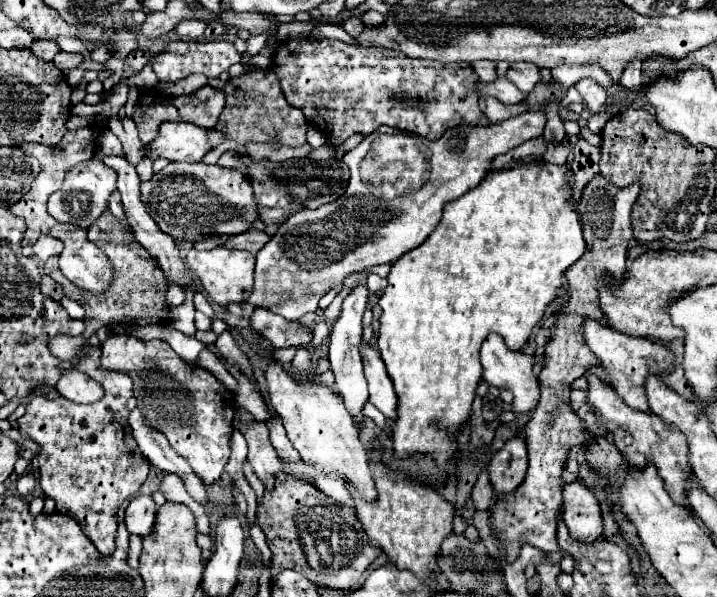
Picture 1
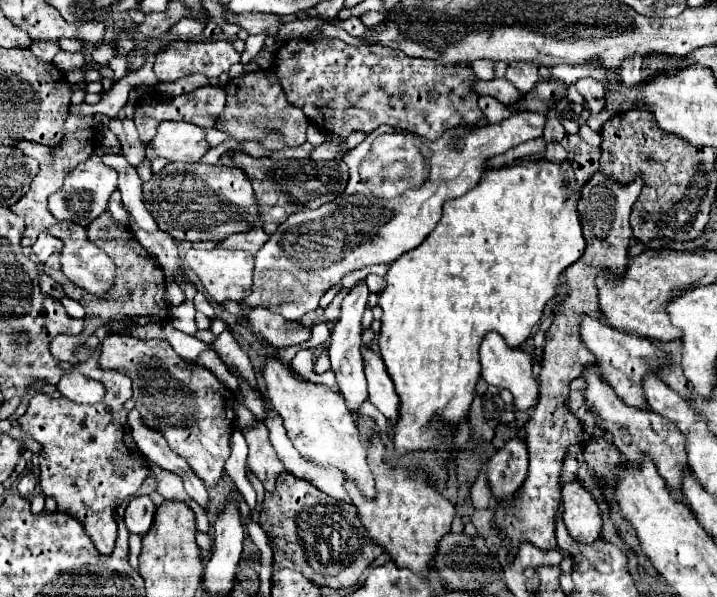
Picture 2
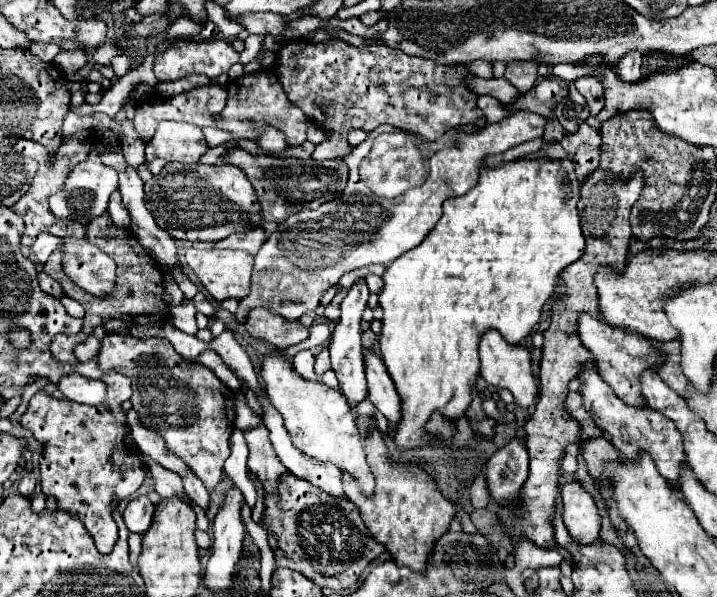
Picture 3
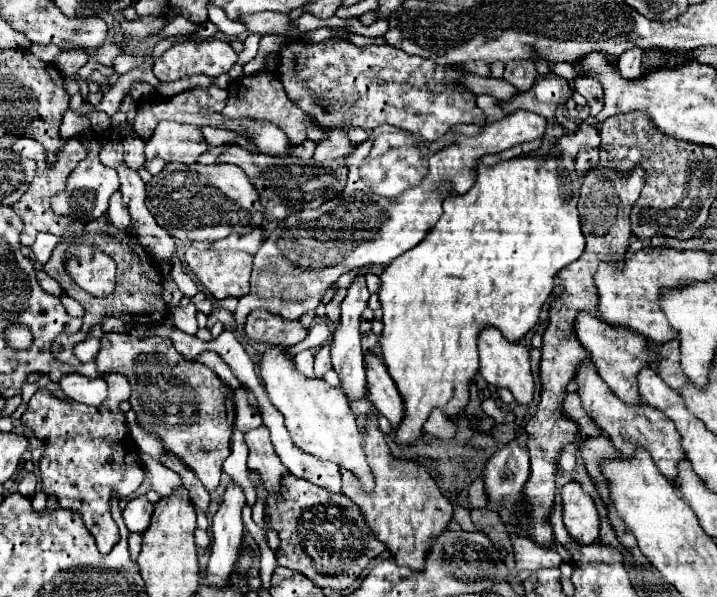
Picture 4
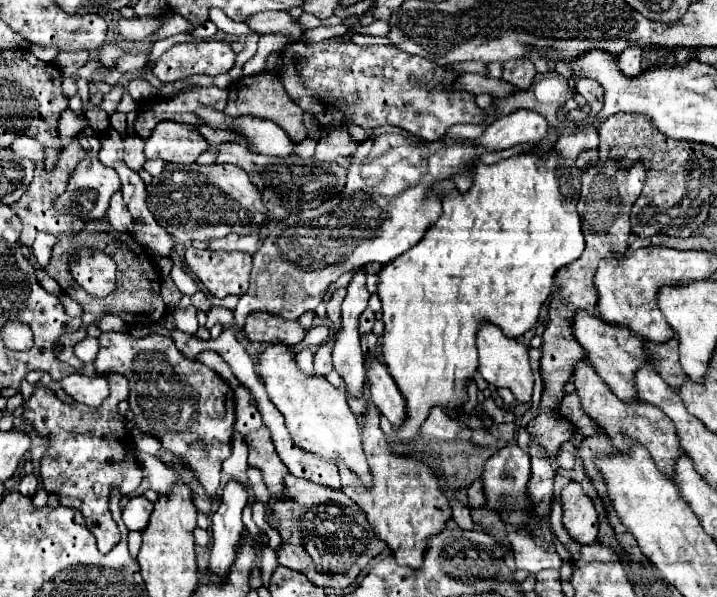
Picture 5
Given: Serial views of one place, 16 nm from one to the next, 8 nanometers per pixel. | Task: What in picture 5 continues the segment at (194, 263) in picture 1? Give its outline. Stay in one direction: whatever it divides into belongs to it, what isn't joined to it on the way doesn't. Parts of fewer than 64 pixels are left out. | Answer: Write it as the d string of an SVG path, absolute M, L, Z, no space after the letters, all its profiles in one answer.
M188 248L184 262L216 296L242 294L248 290L252 256L244 252L214 252Z

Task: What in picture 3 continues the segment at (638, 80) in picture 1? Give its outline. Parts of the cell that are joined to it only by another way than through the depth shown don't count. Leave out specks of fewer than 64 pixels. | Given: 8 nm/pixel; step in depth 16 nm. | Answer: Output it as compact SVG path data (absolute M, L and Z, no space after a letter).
M632 50L628 54L624 54L620 58L620 68L618 72L624 74L624 80L632 82L632 80L640 80L642 74L640 74L640 68L642 68L642 54L638 50Z

